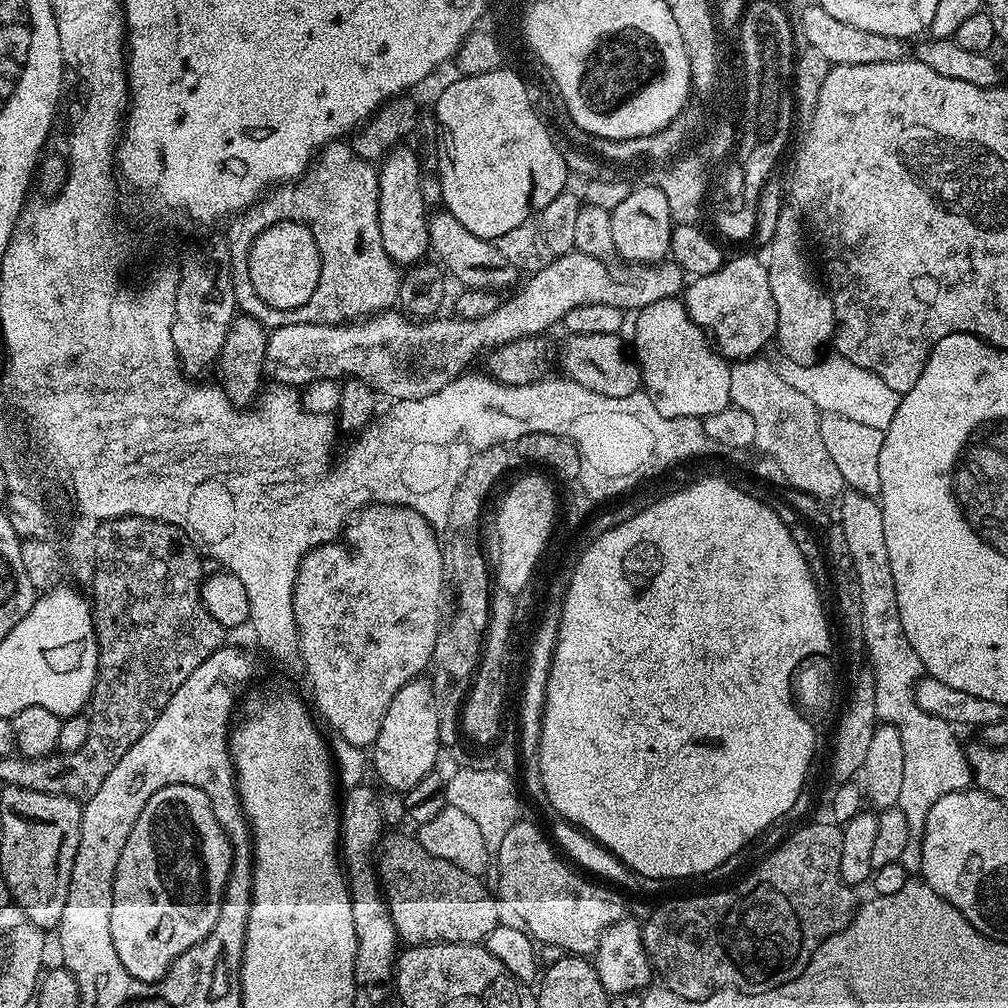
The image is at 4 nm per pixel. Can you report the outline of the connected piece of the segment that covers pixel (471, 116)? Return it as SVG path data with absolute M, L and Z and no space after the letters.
M507 66L495 68L490 74L456 78L453 84L445 86L444 93L437 98L434 115L439 128L439 172L442 186L442 204L450 214L454 214L454 218L458 218L458 222L462 222L462 226L466 226L466 230L470 230L470 234L478 234L478 238L494 242L502 234L507 234L509 230L514 230L514 226L522 226L527 220L533 219L546 206L550 206L550 202L554 202L554 198L558 198L560 192L565 191L567 184L564 183L570 177L569 168L566 166L566 162L563 161L562 156L554 150L549 126L544 125L540 121L539 114L532 109L532 100L528 97L528 88L524 85L523 78L518 73L511 72Z

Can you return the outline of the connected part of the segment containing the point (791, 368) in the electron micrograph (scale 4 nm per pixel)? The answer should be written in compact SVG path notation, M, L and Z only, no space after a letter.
M772 348L767 351L766 358L782 382L801 391L814 402L817 411L825 415L851 418L854 422L865 423L875 429L888 429L900 405L901 393L891 390L882 378L878 378L872 371L855 366L854 362L840 353L834 352L831 355L825 355L813 364L799 364L786 358L779 349Z

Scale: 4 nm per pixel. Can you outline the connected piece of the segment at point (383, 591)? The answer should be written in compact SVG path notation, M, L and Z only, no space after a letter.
M375 502L360 509L355 516L347 521L342 535L329 542L312 548L300 560L298 574L294 582L294 618L296 628L300 631L300 658L303 667L308 667L308 680L312 683L312 692L316 695L316 704L324 715L323 723L333 728L339 739L350 742L355 748L371 749L378 738L378 730L382 730L382 718L386 718L386 710L390 710L390 702L394 702L394 694L402 690L410 681L417 679L420 672L429 667L432 662L434 642L438 638L440 618L442 615L442 601L445 599L446 581L444 579L444 554L441 541L436 540L437 533L412 508L405 508L402 504L377 504Z

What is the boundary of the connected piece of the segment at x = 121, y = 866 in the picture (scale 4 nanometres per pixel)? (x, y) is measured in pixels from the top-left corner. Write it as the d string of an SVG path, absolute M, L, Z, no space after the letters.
M175 784L158 790L146 802L138 822L130 830L120 851L118 866L112 883L110 906L110 938L118 950L118 962L134 978L155 984L170 970L170 966L186 950L202 942L216 928L224 898L228 890L228 877L234 871L232 844L212 809L213 797L198 786Z

